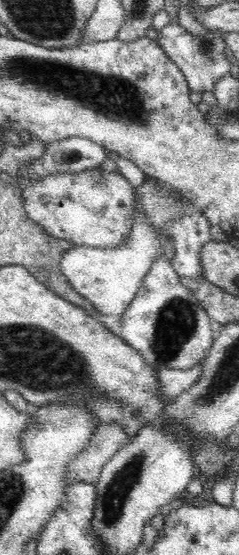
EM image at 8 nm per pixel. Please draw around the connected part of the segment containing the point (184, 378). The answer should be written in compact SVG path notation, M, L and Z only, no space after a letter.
M200 361L192 369L159 369L157 371L159 395L175 398L183 391L190 389L202 375L202 366L203 361Z

